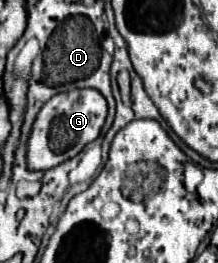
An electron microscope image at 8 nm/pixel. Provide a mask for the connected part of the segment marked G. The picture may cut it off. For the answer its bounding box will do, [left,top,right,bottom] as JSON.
[27,89,107,169]

